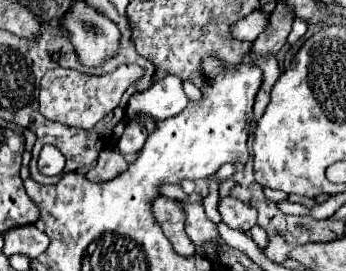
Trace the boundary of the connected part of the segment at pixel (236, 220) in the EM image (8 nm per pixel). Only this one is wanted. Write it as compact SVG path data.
M224 198L218 206L218 212L222 214L222 222L228 228L240 230L240 232L248 232L256 224L256 218L258 218L256 208L236 198Z

